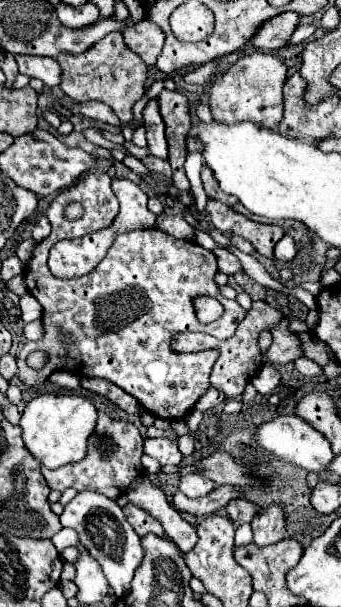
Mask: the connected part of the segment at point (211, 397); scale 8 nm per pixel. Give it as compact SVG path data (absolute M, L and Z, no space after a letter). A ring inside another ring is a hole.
M210 387L210 389L198 399L198 403L194 405L194 409L198 409L198 411L208 411L210 407L220 405L224 399L226 399L226 397L224 397L220 391L216 391L214 387Z

